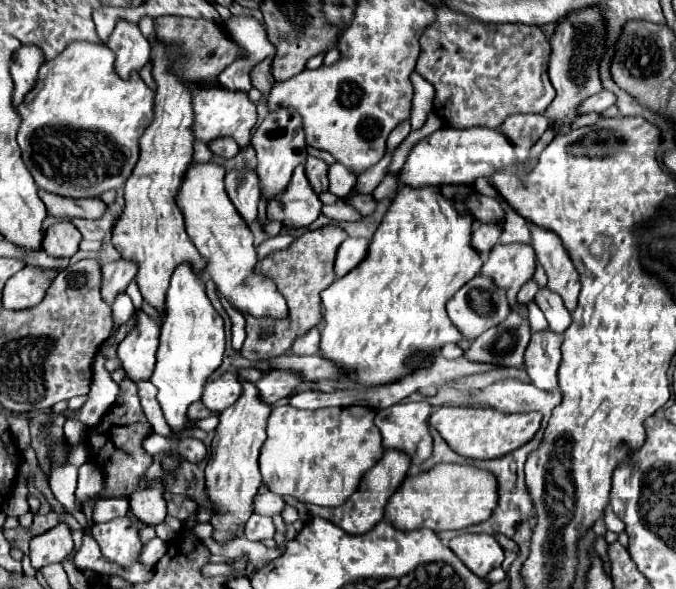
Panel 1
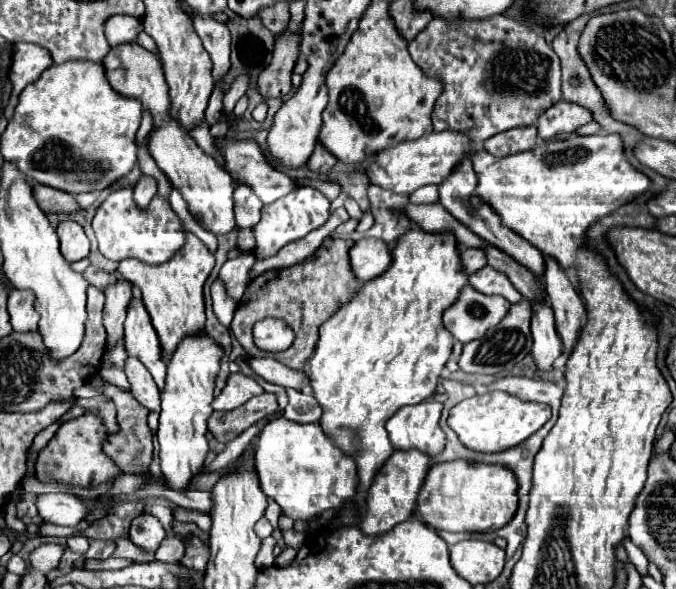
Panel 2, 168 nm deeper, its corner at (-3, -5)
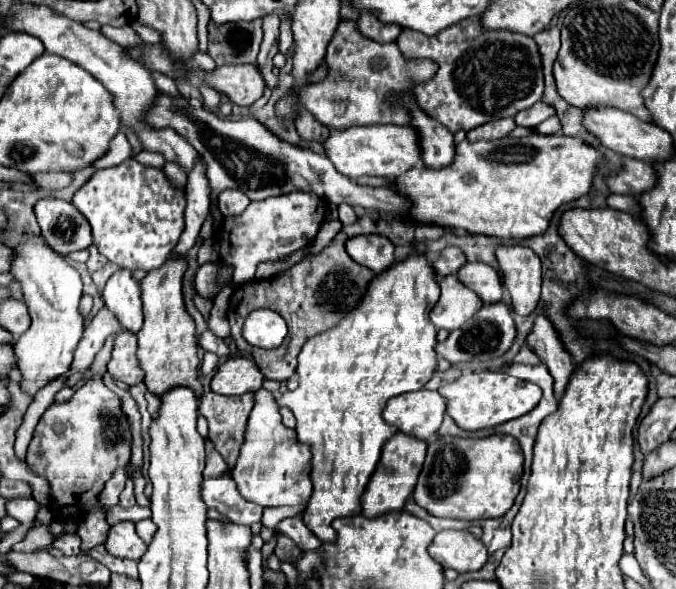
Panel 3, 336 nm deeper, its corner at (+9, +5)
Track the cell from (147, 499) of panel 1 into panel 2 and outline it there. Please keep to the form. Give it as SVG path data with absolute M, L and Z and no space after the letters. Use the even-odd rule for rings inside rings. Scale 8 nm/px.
M140 514L130 524L130 540L148 552L154 552L164 538L166 530L152 514Z

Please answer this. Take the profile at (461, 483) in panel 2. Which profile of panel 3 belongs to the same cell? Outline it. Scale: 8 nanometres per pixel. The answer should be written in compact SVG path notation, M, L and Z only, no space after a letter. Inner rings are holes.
M492 434L488 438L444 436L428 446L426 462L420 472L414 502L440 518L500 518L514 504L520 492L524 456L516 438Z

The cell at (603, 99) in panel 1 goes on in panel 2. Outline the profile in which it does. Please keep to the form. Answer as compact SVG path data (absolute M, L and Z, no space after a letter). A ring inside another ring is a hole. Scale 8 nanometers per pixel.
M560 100L556 106L550 106L538 118L538 136L542 140L554 140L558 134L576 132L580 126L592 122L592 112L580 104Z

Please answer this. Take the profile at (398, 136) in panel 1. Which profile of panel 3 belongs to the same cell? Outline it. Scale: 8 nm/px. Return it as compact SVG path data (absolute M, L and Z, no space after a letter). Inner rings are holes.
M342 204L342 206L338 206L338 220L340 220L344 226L348 226L348 224L354 224L354 222L358 220L358 216L356 216L356 212L352 210L352 206Z

